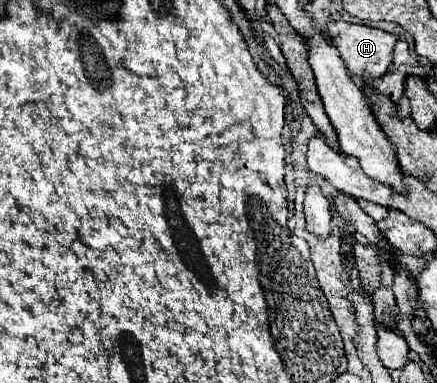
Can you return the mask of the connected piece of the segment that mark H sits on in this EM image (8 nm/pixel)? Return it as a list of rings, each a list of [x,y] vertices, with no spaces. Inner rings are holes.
[[[328,22],[328,38],[336,48],[340,50],[342,60],[346,62],[346,68],[350,76],[356,82],[364,80],[376,80],[380,78],[388,66],[392,64],[392,50],[396,44],[396,36],[378,28],[370,28],[364,24],[350,24],[350,22]]]

